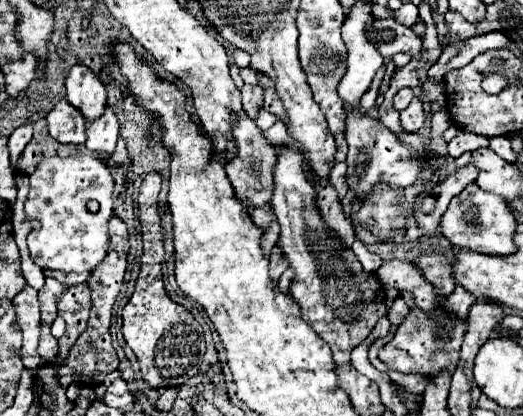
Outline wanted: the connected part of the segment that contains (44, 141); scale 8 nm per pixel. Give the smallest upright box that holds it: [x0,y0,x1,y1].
[17,118,77,176]

